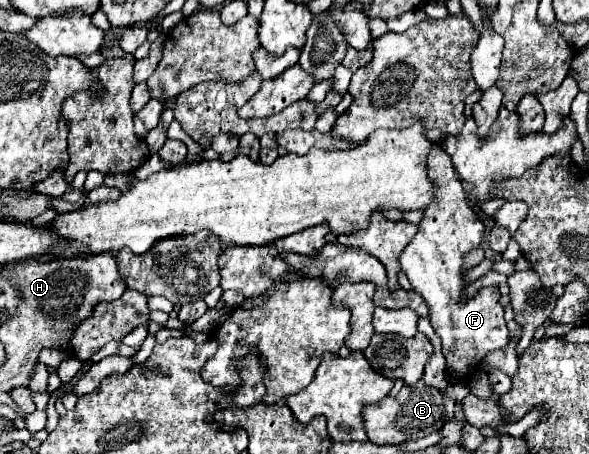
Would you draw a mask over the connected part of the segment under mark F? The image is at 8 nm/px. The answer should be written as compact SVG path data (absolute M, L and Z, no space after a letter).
M431 149L427 159L429 177L437 183L435 201L425 209L419 231L401 253L399 263L413 289L421 293L429 305L431 325L439 335L447 357L447 373L461 381L471 367L482 361L485 353L507 347L509 331L503 317L505 309L499 303L499 287L481 287L473 297L463 297L463 291L467 289L465 271L461 269L463 255L481 245L485 239L485 227L467 199L451 157L441 149Z

